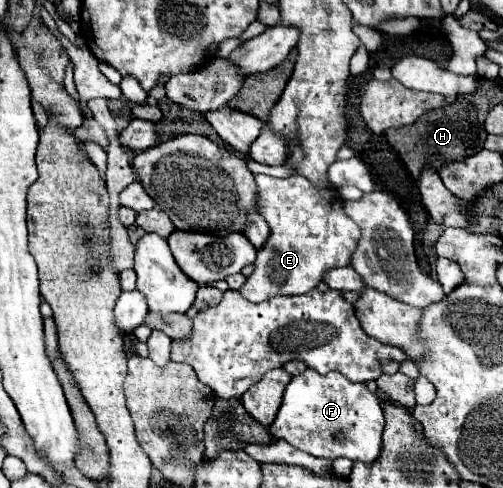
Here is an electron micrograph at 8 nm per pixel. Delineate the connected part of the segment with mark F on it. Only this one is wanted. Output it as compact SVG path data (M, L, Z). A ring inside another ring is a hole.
M308 368L286 386L282 406L268 430L276 440L286 440L294 448L318 458L348 458L352 462L374 464L382 454L384 410L378 396L366 384L352 382L338 372L322 376Z

